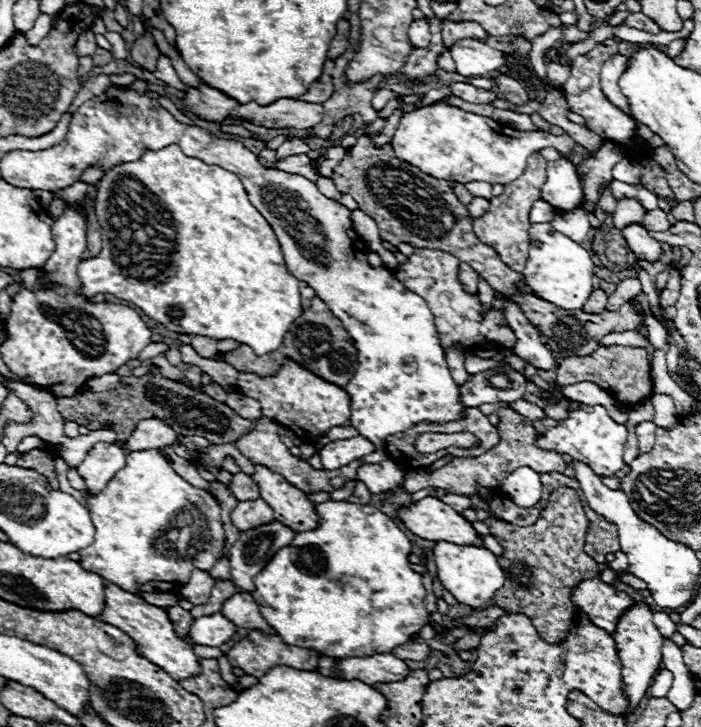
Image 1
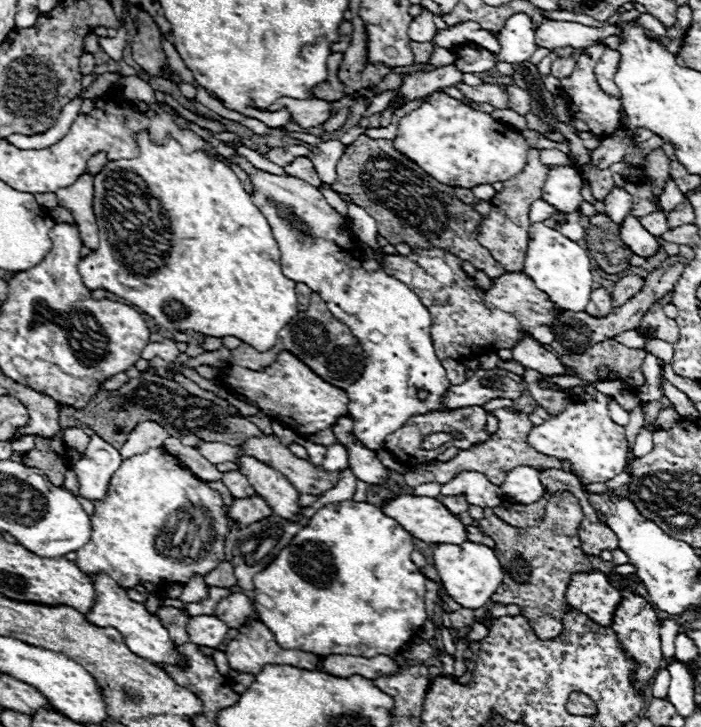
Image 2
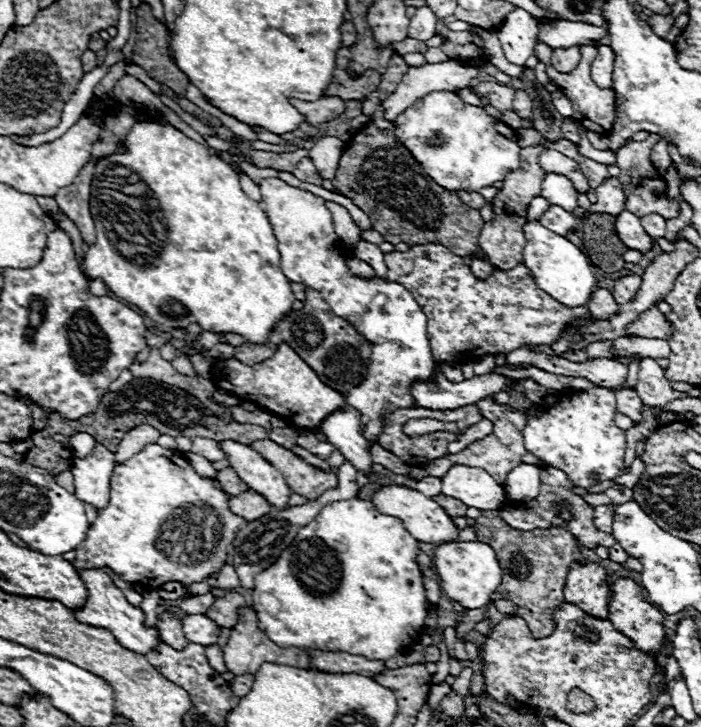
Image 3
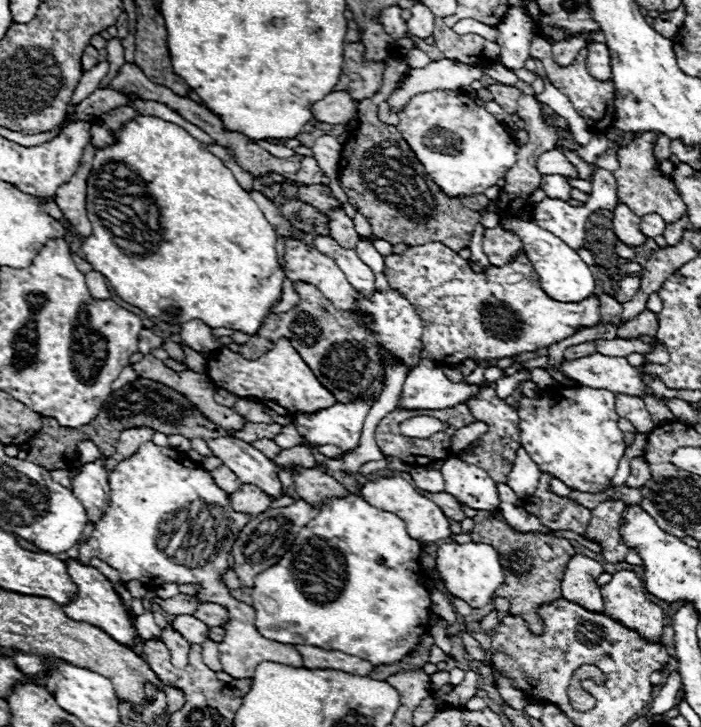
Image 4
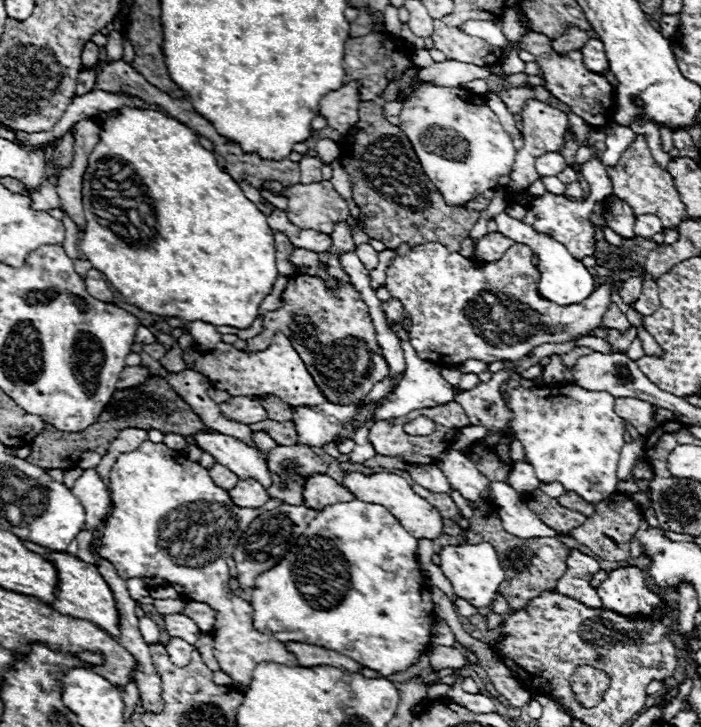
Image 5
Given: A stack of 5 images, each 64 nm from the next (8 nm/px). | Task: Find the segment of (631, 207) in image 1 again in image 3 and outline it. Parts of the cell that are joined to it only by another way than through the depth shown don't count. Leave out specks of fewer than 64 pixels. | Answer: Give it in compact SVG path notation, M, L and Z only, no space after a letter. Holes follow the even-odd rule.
M614 176L606 178L606 180L596 188L596 198L598 198L598 200L596 200L588 210L584 210L586 216L592 214L592 212L608 212L608 214L618 216L618 214L624 210L626 198L624 198L624 192L622 192L620 182L618 182Z

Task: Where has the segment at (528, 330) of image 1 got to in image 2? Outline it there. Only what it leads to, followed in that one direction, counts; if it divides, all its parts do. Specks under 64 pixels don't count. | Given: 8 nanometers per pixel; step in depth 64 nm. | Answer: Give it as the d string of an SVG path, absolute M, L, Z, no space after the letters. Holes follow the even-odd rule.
M524 336L518 342L518 346L512 350L512 360L516 360L522 366L532 368L540 374L566 374L568 372L568 368L560 362L560 358L546 352L540 342L536 342L534 338L528 338L528 336Z

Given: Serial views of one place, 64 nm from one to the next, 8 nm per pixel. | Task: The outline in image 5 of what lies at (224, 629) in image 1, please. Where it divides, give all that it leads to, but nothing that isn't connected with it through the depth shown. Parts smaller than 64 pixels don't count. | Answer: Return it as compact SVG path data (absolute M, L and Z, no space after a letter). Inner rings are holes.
M168 614L164 616L164 630L168 636L178 636L188 644L194 644L200 636L198 626L184 614Z

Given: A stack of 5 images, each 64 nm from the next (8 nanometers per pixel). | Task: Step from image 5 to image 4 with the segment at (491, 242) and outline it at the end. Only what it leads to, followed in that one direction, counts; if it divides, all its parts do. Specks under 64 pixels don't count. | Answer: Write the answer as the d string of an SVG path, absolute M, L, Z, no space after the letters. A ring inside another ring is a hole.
M486 228L484 232L484 242L482 242L482 250L488 256L490 264L494 266L502 266L506 264L518 250L522 248L522 242L516 234L498 228Z

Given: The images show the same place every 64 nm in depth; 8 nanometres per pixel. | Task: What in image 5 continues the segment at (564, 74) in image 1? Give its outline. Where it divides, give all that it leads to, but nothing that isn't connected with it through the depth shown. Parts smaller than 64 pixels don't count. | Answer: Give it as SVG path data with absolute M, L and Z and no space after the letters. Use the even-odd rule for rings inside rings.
M568 28L562 36L552 40L554 50L558 52L568 52L568 50L580 50L588 42L588 34L580 28Z

